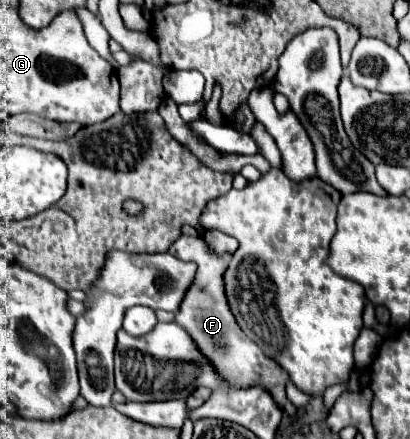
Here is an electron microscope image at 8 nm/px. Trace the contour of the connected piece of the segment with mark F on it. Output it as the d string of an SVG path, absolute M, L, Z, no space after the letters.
M181 235L169 247L169 253L181 261L197 263L195 278L179 305L179 311L175 313L175 321L189 333L199 353L205 355L213 369L221 375L225 389L249 389L261 385L271 393L281 411L285 411L289 417L297 417L297 407L285 395L285 383L289 381L287 371L283 371L271 357L267 357L257 345L253 345L253 341L241 331L229 309L223 273L231 261L231 253L217 255L199 235L197 237Z

